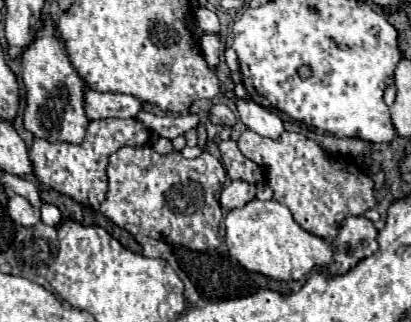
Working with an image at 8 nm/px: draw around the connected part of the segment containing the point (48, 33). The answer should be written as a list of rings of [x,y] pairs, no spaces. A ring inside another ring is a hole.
[[[44,18],[36,42],[32,42],[32,46],[22,54],[22,78],[26,86],[24,128],[30,130],[34,138],[80,144],[88,128],[88,118],[84,114],[84,82],[72,68],[66,50],[56,38],[50,18]]]

